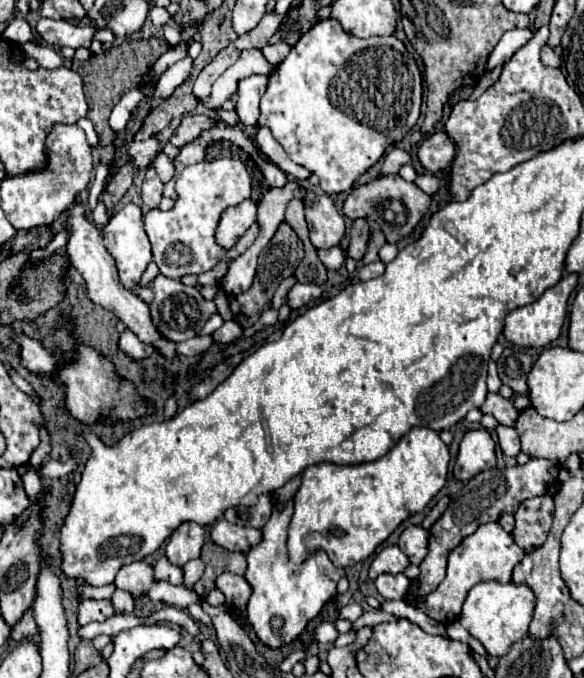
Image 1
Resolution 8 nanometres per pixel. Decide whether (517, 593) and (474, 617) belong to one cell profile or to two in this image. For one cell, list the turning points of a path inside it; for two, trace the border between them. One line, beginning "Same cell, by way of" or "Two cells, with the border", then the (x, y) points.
Same cell, by way of (495, 603)

